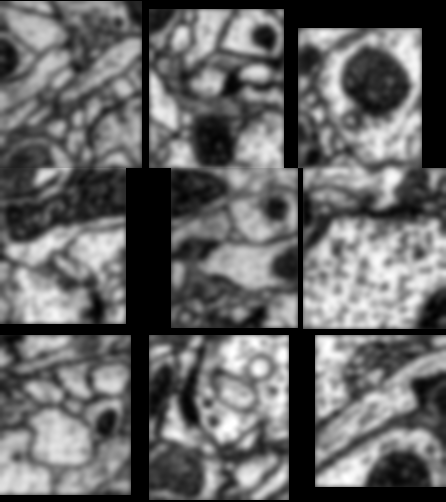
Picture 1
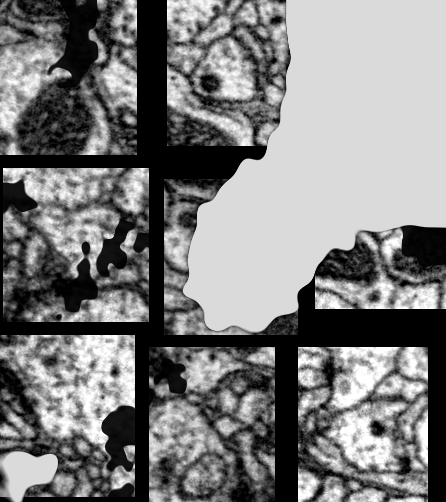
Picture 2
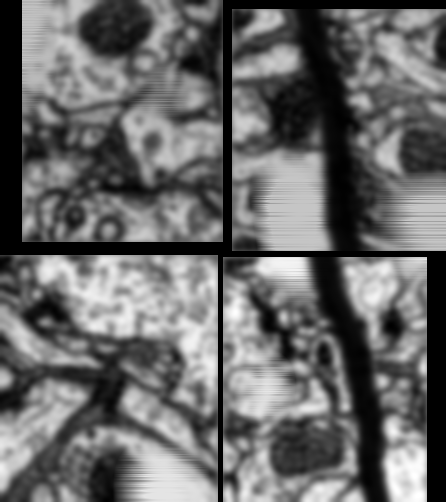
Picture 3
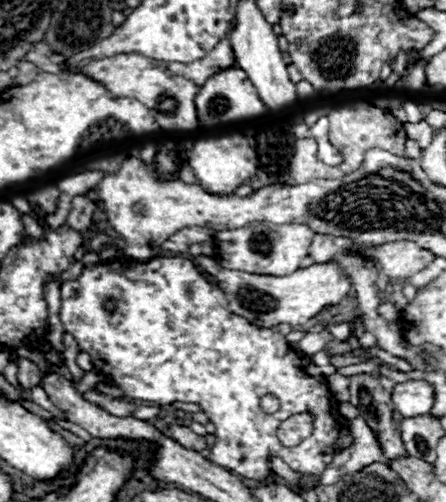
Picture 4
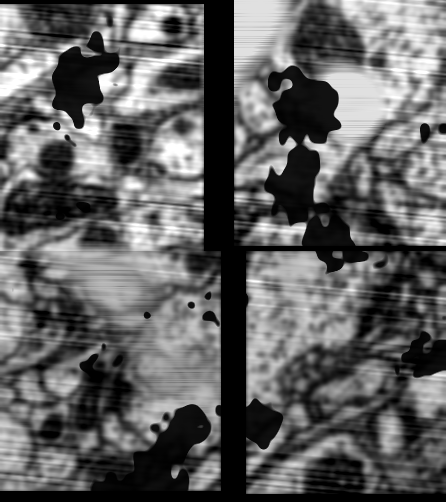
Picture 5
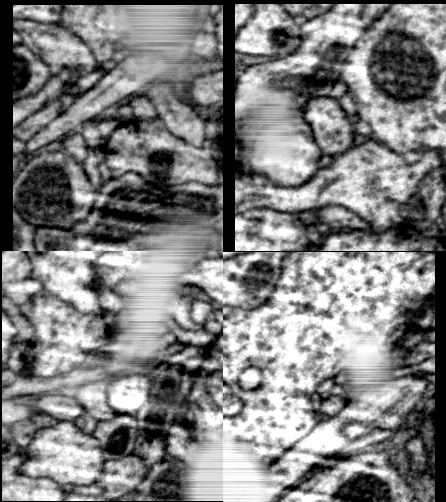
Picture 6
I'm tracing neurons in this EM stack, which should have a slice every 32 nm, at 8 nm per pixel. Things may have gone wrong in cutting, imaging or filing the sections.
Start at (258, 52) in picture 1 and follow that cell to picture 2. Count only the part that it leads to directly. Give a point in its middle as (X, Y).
(226, 73)

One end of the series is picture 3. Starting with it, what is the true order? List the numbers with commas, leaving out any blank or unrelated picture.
3, 4, 1, 6, 5, 2

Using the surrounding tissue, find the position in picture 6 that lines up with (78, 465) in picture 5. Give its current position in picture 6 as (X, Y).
(142, 481)

